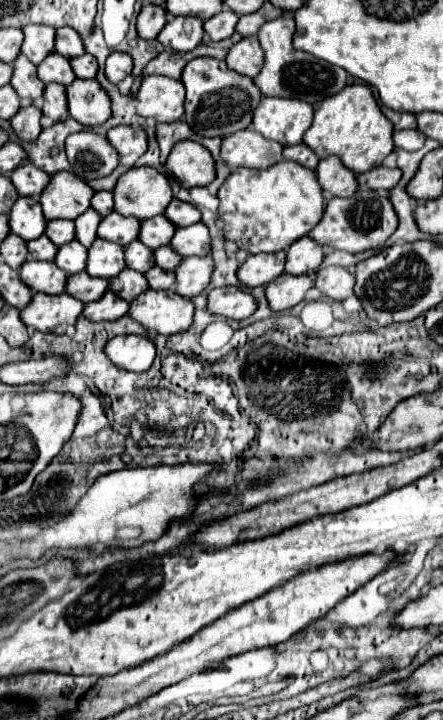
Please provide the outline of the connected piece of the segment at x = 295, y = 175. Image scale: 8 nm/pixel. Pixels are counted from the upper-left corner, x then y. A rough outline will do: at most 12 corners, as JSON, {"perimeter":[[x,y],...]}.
{"perimeter":[[282,160],[222,184],[224,236],[278,252],[322,218],[316,172]]}

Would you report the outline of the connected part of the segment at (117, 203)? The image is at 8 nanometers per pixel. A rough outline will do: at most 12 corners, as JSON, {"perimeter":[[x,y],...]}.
{"perimeter":[[132,168],[114,188],[114,208],[140,220],[172,200],[156,168]]}

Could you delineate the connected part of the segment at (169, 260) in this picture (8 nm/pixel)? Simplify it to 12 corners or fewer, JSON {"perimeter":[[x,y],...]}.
{"perimeter":[[172,246],[156,248],[156,264],[174,270],[182,256]]}

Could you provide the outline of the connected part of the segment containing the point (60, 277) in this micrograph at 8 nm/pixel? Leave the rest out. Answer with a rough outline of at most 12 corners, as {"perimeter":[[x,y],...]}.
{"perimeter":[[26,260],[20,278],[32,292],[60,294],[68,274],[54,262]]}

